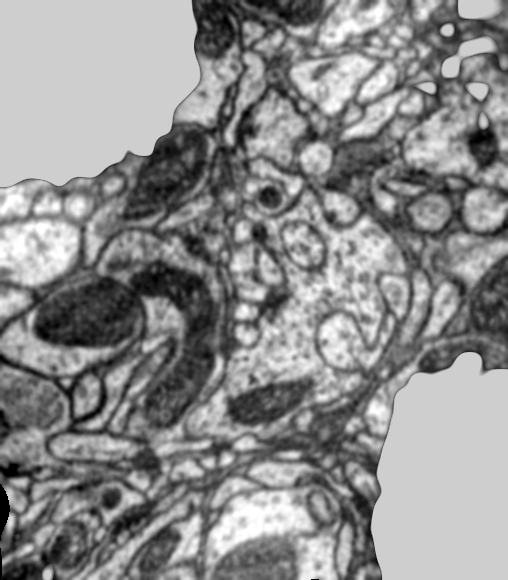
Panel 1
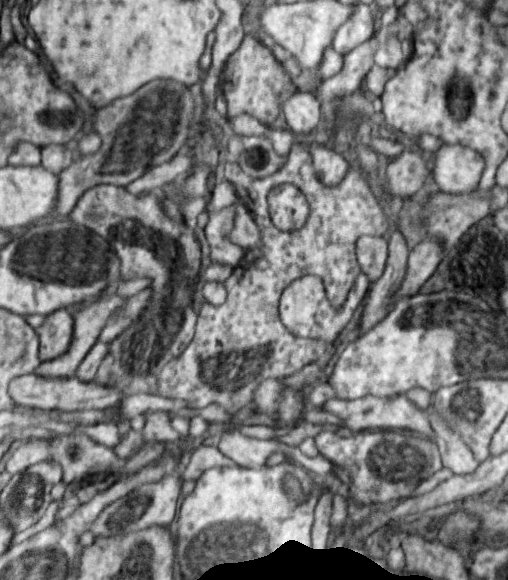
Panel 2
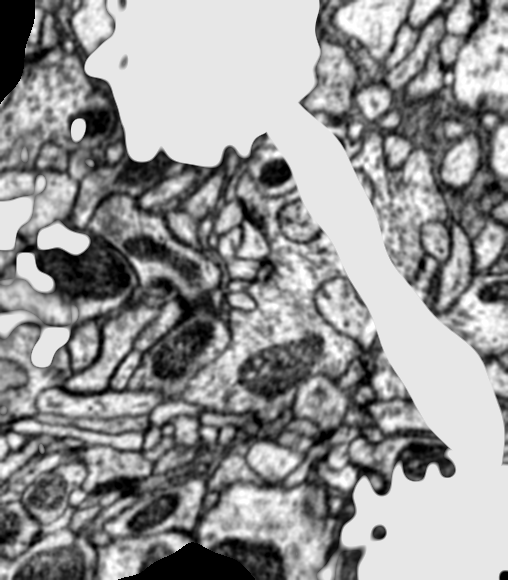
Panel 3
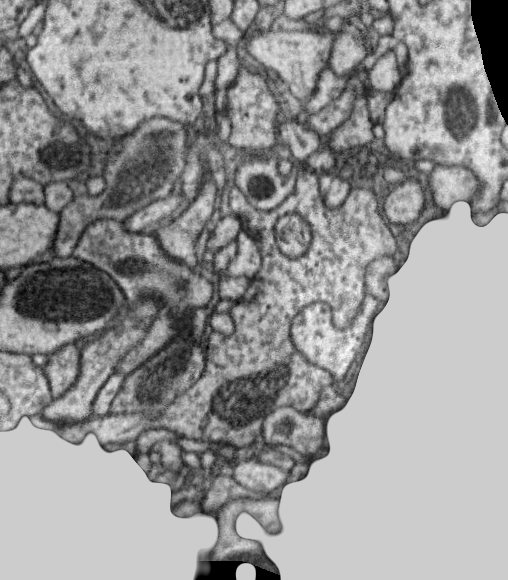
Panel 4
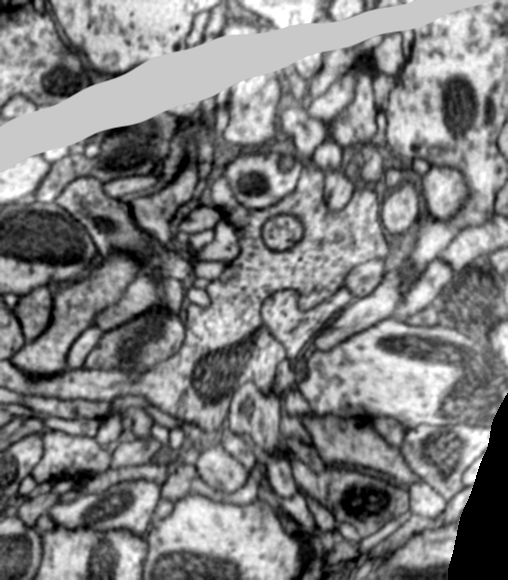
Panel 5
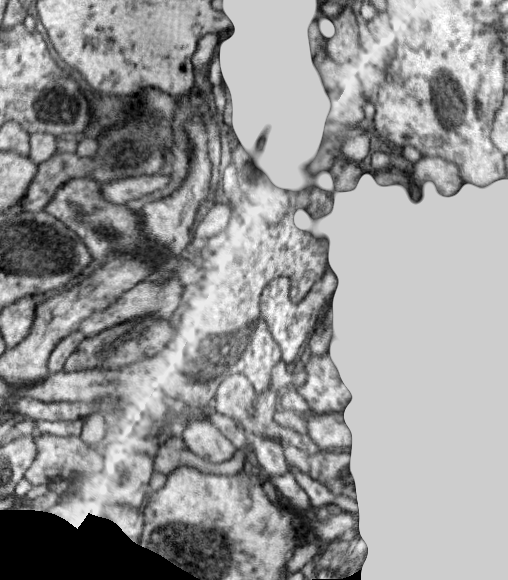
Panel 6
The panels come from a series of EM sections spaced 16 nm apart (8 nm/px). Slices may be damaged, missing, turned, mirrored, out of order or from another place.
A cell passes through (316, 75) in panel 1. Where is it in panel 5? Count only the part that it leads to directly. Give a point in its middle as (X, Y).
(295, 6)

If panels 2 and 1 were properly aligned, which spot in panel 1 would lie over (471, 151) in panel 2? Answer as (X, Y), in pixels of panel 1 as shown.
(497, 192)

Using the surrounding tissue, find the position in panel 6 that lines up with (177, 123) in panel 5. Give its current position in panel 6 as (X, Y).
(176, 104)

